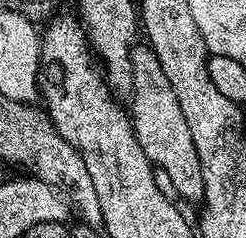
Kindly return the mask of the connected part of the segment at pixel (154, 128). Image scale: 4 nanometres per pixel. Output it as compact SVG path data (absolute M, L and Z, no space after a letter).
M149 46L139 47L132 47L131 50L133 86L129 93L131 99L129 115L131 125L137 134L137 142L141 142L141 150L145 150L152 165L162 175L163 172L167 175L168 180L175 187L176 197L184 196L187 200L202 201L201 158L197 158L197 146L193 146L193 134L189 134L189 122L185 122L181 102L177 102L177 94L173 86L169 86L169 78L165 78L165 70L161 68L161 62L155 51Z

